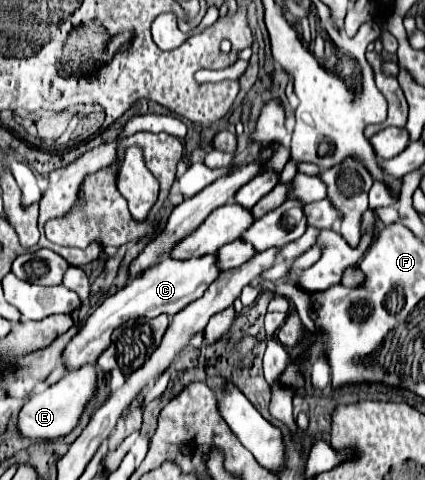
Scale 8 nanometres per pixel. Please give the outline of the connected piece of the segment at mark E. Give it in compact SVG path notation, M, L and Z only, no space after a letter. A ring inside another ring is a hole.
M82 366L72 374L66 374L54 386L48 386L44 392L26 400L24 408L18 414L18 432L24 438L32 440L54 440L66 436L78 424L82 410L94 398L96 392L96 366Z

